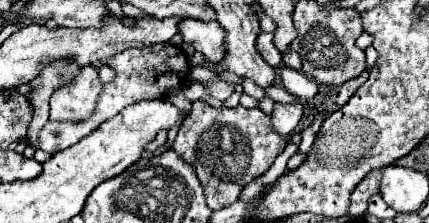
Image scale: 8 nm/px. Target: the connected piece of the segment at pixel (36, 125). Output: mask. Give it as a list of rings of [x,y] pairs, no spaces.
[[[54,62],[54,66],[46,66],[46,70],[42,70],[34,82],[30,82],[30,92],[26,98],[34,108],[34,118],[28,126],[28,142],[34,150],[34,142],[38,142],[38,134],[48,120],[48,100],[52,92],[58,90],[58,86],[74,80],[78,74],[80,66],[74,66],[74,62]]]

